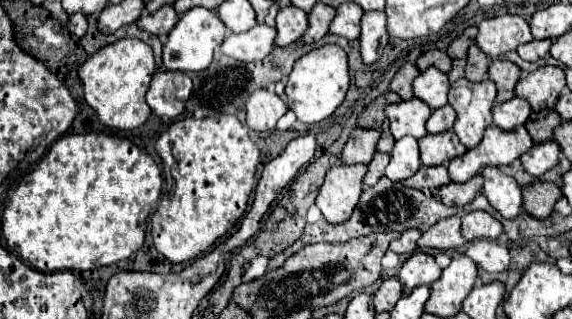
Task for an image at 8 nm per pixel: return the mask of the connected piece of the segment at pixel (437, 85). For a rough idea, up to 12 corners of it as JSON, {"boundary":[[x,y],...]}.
{"boundary":[[426,69],[412,91],[430,109],[448,103],[448,77]]}

